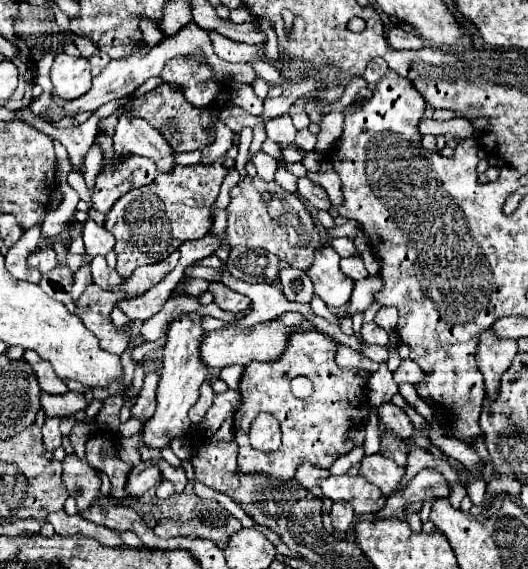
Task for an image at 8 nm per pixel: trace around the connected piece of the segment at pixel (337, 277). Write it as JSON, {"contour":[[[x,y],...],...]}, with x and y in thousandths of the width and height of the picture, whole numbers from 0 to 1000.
{"contour":[[[612,434],[604,448],[597,448],[597,462],[581,476],[585,490],[597,501],[597,518],[612,525],[619,540],[650,540],[665,525],[669,490],[657,490],[642,473],[642,448],[627,434]]]}

